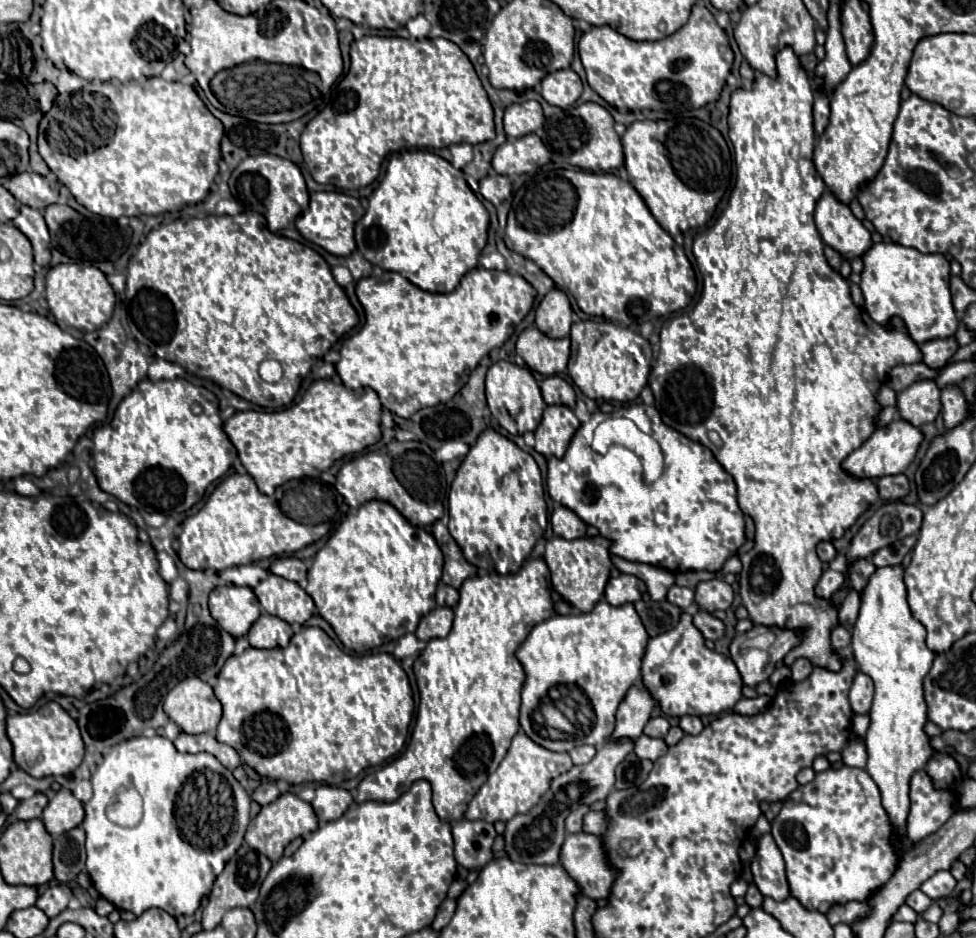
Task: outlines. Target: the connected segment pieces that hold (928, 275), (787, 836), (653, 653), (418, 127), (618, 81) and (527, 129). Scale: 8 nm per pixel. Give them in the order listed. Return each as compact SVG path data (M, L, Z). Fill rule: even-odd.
M875 243L863 255L863 263L865 263L865 269L861 273L861 291L865 297L865 311L875 323L889 327L891 319L899 317L903 321L905 331L917 345L927 343L931 339L949 339L955 335L959 327L959 319L955 315L955 309L951 303L951 291L949 291L951 269L949 269L949 261L943 255L923 255L917 249L903 247L897 243Z
M847 765L821 771L811 783L799 785L783 801L783 809L771 821L771 835L785 859L791 897L795 897L807 911L821 913L825 913L835 903L869 899L895 873L903 847L901 839L895 841L895 827L881 805L877 783L865 769Z
M683 613L675 629L649 639L641 665L641 683L665 717L717 717L731 711L743 697L743 681L735 663L731 657L707 649L705 639L693 625L689 613Z
M361 37L359 41L351 43L351 67L349 73L337 83L337 89L333 91L333 99L331 103L317 113L303 129L301 133L301 151L303 151L303 159L305 165L311 173L311 177L317 183L327 183L327 185L335 185L339 189L359 189L365 187L369 183L373 183L379 177L381 171L381 163L383 159L393 153L399 151L403 147L417 147L417 149L441 149L441 147L449 147L453 143L483 143L495 139L495 125L493 125L493 109L491 103L487 99L485 89L481 87L481 81L469 61L469 57L451 41L447 39L401 39L401 37Z
M693 5L689 21L679 31L655 43L631 41L601 25L583 33L577 49L589 87L609 105L629 111L685 111L717 101L733 65L733 51L725 31L715 23L707 7L699 5Z
M525 101L525 103L513 103L505 109L503 125L505 133L511 137L523 137L539 127L543 127L545 117L543 109L537 101Z

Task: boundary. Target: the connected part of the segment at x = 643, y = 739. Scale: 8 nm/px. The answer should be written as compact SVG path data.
M641 735L637 741L635 741L635 755L639 755L639 759L649 759L649 761L655 761L659 759L661 755L667 753L667 745L663 739L653 739L653 737L647 737L647 735Z

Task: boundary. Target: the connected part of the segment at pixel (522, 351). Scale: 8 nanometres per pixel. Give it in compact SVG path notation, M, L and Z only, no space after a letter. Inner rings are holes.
M529 327L517 339L517 353L531 371L541 375L555 375L567 367L569 339L551 339L537 327Z

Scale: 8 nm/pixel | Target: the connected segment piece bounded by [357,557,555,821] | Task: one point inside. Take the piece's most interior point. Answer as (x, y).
(470, 682)

